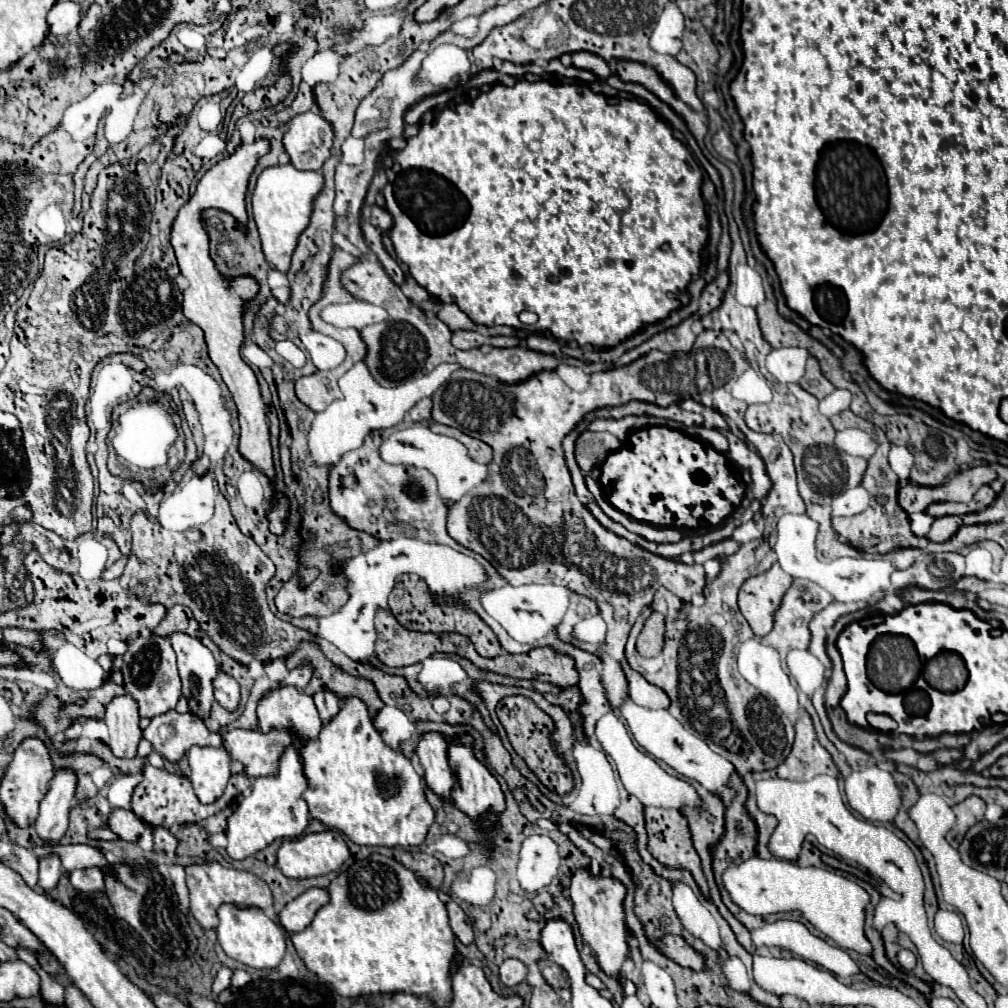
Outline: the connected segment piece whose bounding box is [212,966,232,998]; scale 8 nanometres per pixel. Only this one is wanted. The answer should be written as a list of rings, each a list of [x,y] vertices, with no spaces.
[[[220,968],[220,972],[216,974],[214,978],[214,984],[212,984],[212,996],[216,998],[222,990],[226,990],[230,986],[230,976],[232,976],[232,970],[230,968]]]

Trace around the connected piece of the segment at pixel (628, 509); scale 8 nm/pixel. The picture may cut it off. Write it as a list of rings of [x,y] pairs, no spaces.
[[[650,426],[634,432],[616,454],[610,454],[602,466],[600,488],[604,498],[622,514],[660,528],[700,528],[718,526],[728,514],[734,514],[744,496],[744,480],[736,478],[736,468],[724,454],[704,446],[686,434],[662,426]]]

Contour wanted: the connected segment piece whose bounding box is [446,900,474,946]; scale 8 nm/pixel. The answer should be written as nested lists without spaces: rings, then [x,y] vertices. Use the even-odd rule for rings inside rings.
[[[450,900],[450,902],[446,904],[446,908],[448,908],[450,926],[452,926],[452,932],[456,934],[456,938],[458,938],[464,946],[472,944],[472,942],[474,942],[474,928],[472,928],[470,918],[462,912],[462,908],[460,908],[454,900]]]

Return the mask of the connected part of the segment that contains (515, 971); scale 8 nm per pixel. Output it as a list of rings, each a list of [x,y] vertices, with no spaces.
[[[504,960],[500,964],[500,982],[504,986],[516,986],[520,984],[522,980],[526,980],[526,974],[528,974],[528,968],[520,962],[520,960]]]

